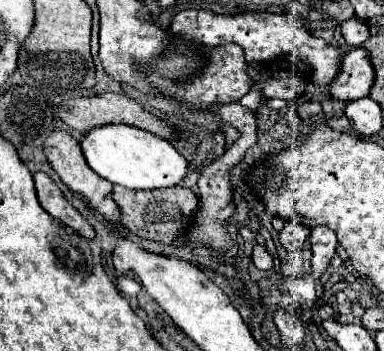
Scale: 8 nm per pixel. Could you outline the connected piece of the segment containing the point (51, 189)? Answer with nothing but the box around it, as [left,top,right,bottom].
[34,173,94,239]

